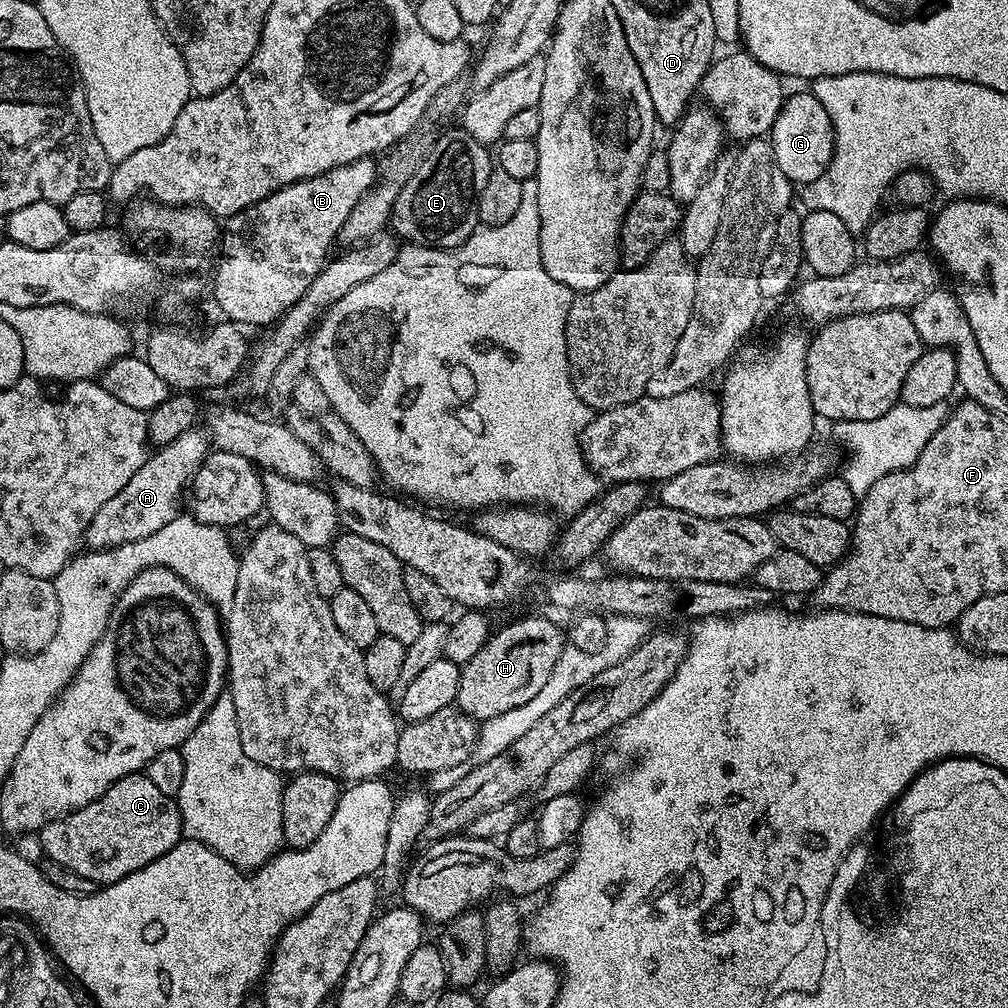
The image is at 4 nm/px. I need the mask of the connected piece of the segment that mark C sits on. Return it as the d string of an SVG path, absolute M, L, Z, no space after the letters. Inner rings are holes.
M137 774L114 782L106 794L50 822L38 835L47 859L107 886L162 858L180 843L183 830L184 817L175 799L162 794L146 774Z

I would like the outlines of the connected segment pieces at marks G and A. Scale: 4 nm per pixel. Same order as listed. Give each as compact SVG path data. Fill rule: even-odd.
M811 90L796 92L787 97L774 122L770 133L770 143L774 150L774 158L778 162L778 170L786 174L793 185L803 186L814 182L826 170L830 158L834 154L834 134L830 114L818 102Z
M193 430L174 438L174 442L157 447L145 462L110 498L102 505L102 510L94 514L86 533L86 544L89 549L117 548L126 542L138 542L138 538L150 538L150 534L162 530L181 511L180 499L185 499L196 471L204 465L210 451L210 440L203 431Z

